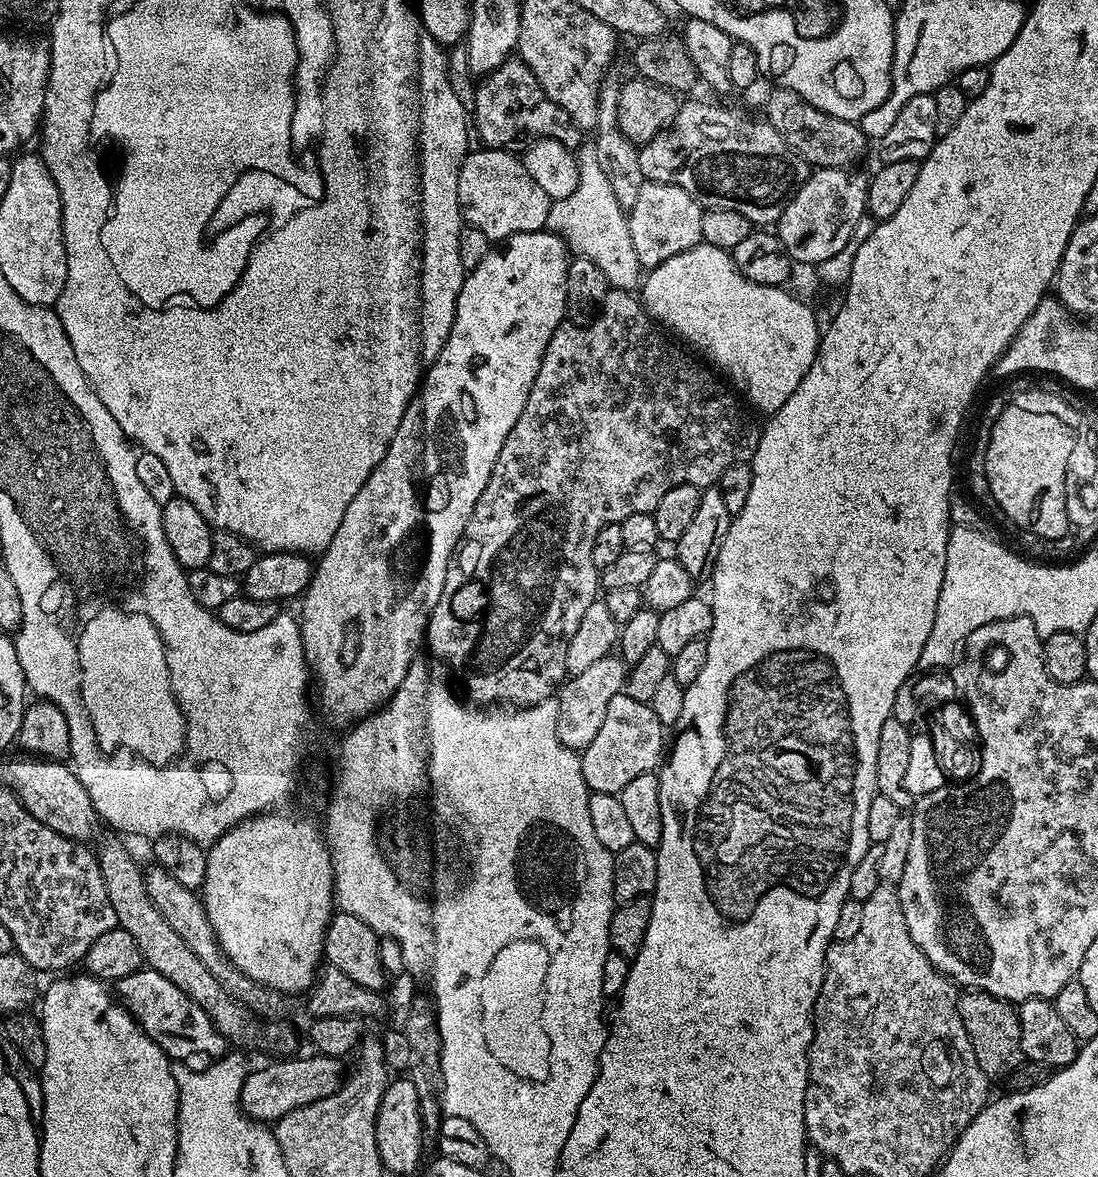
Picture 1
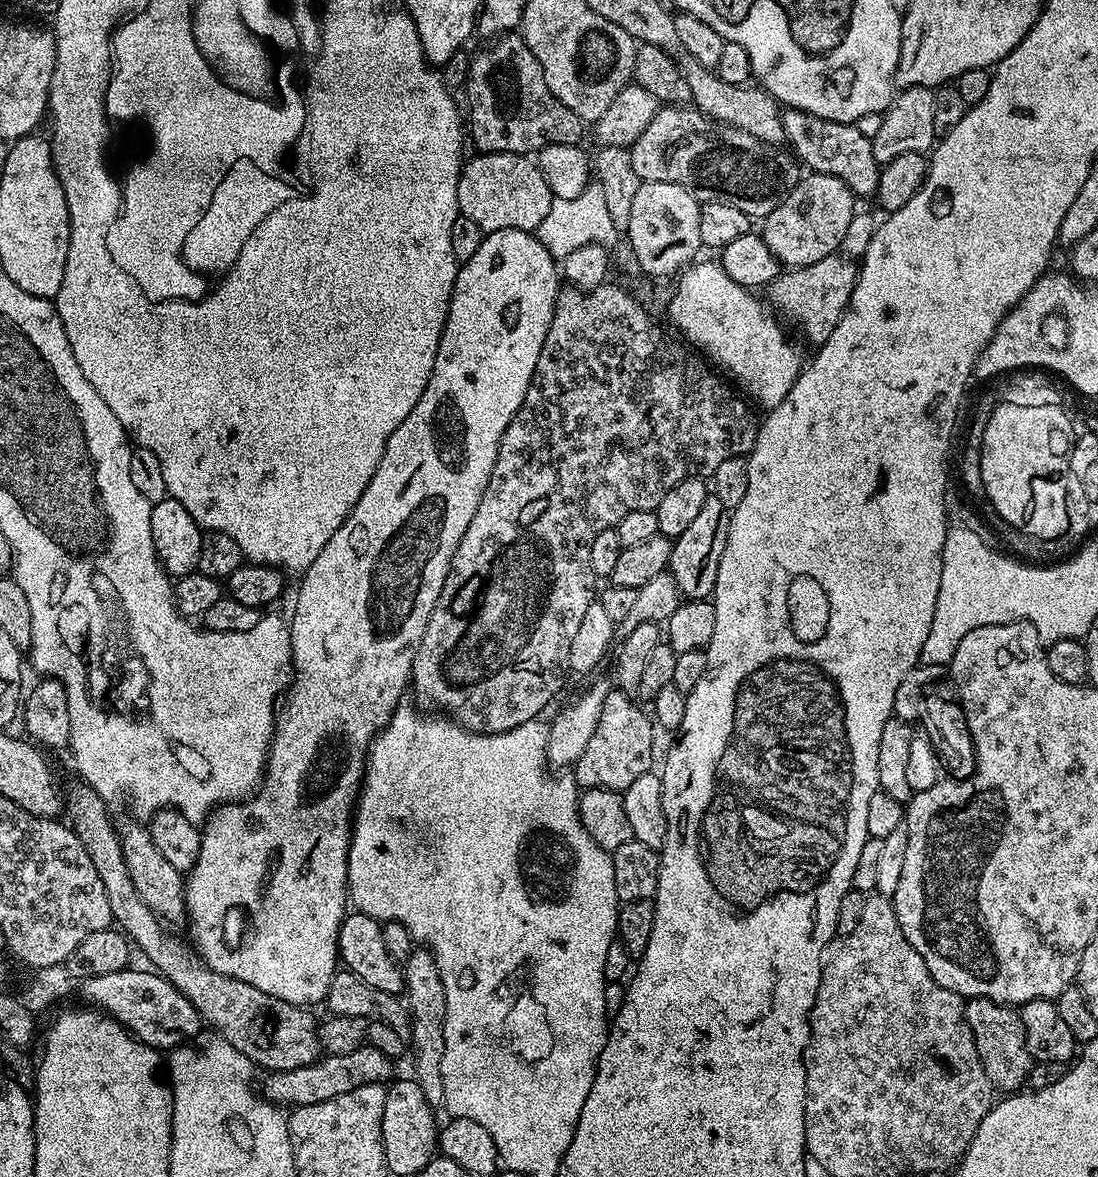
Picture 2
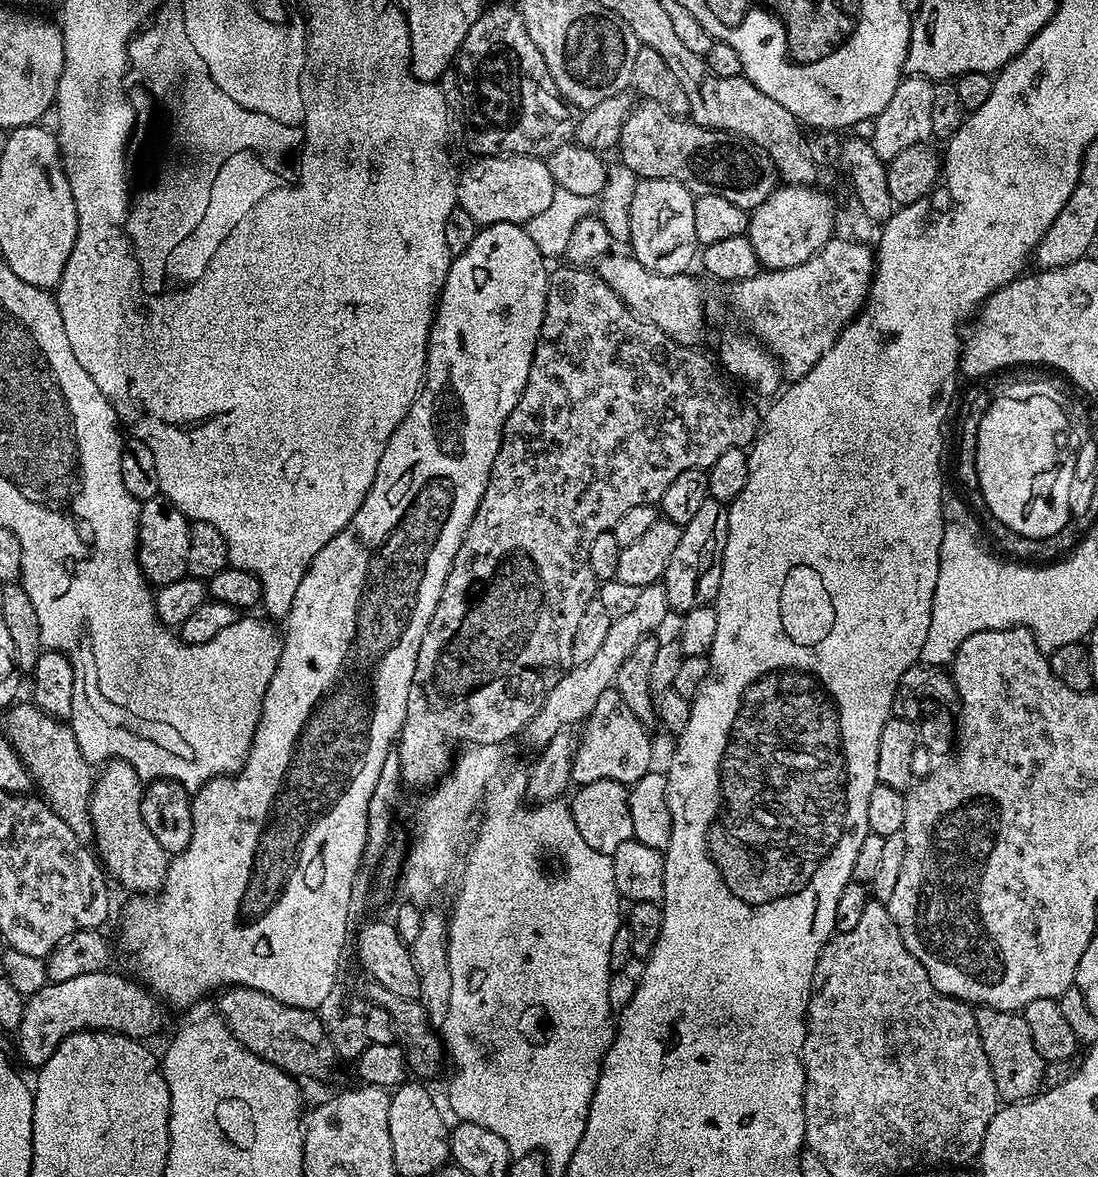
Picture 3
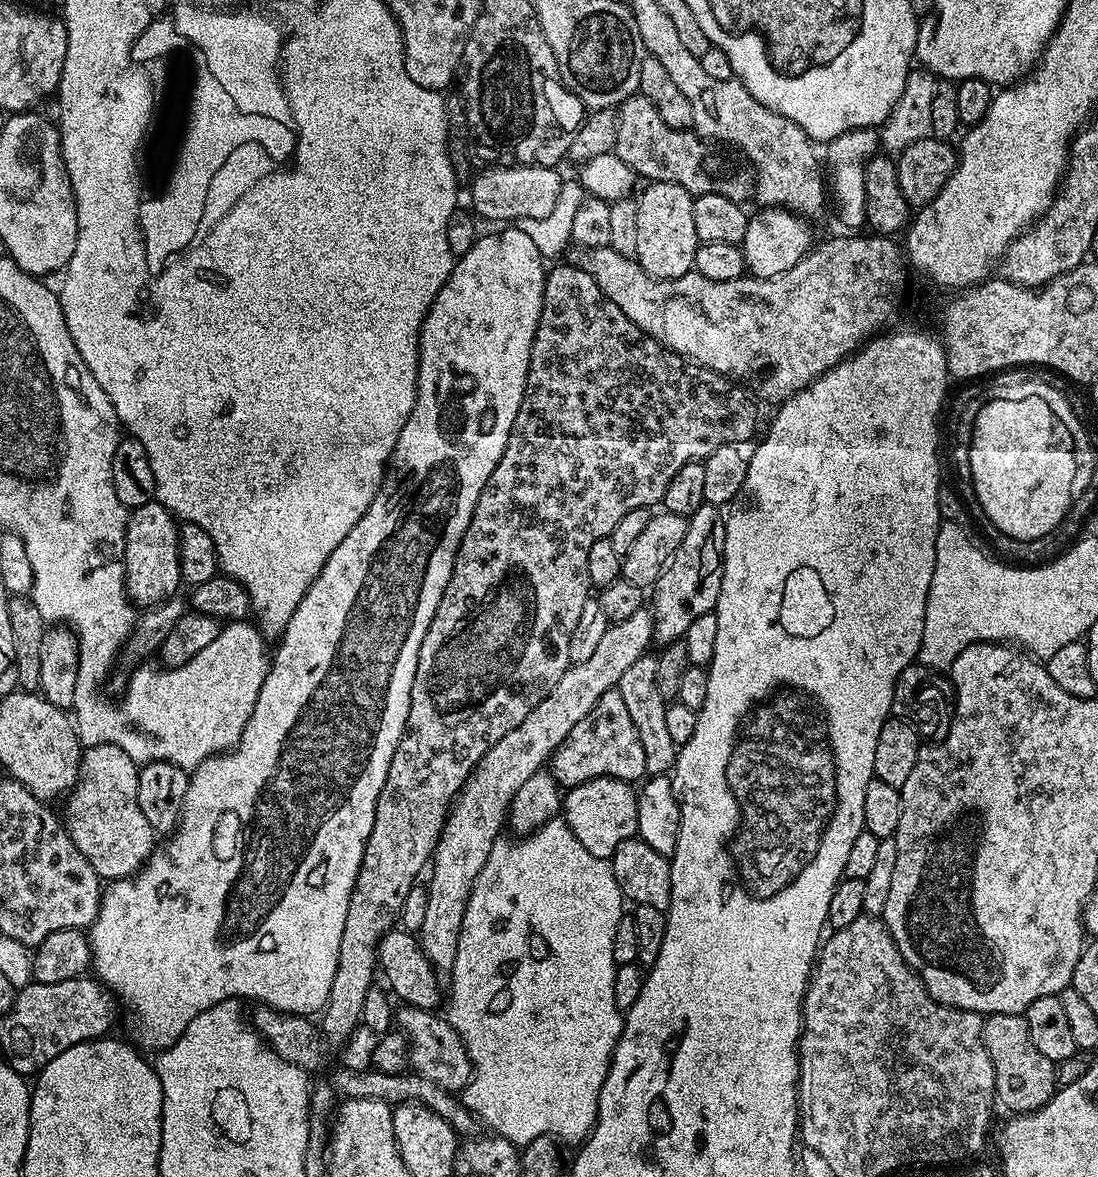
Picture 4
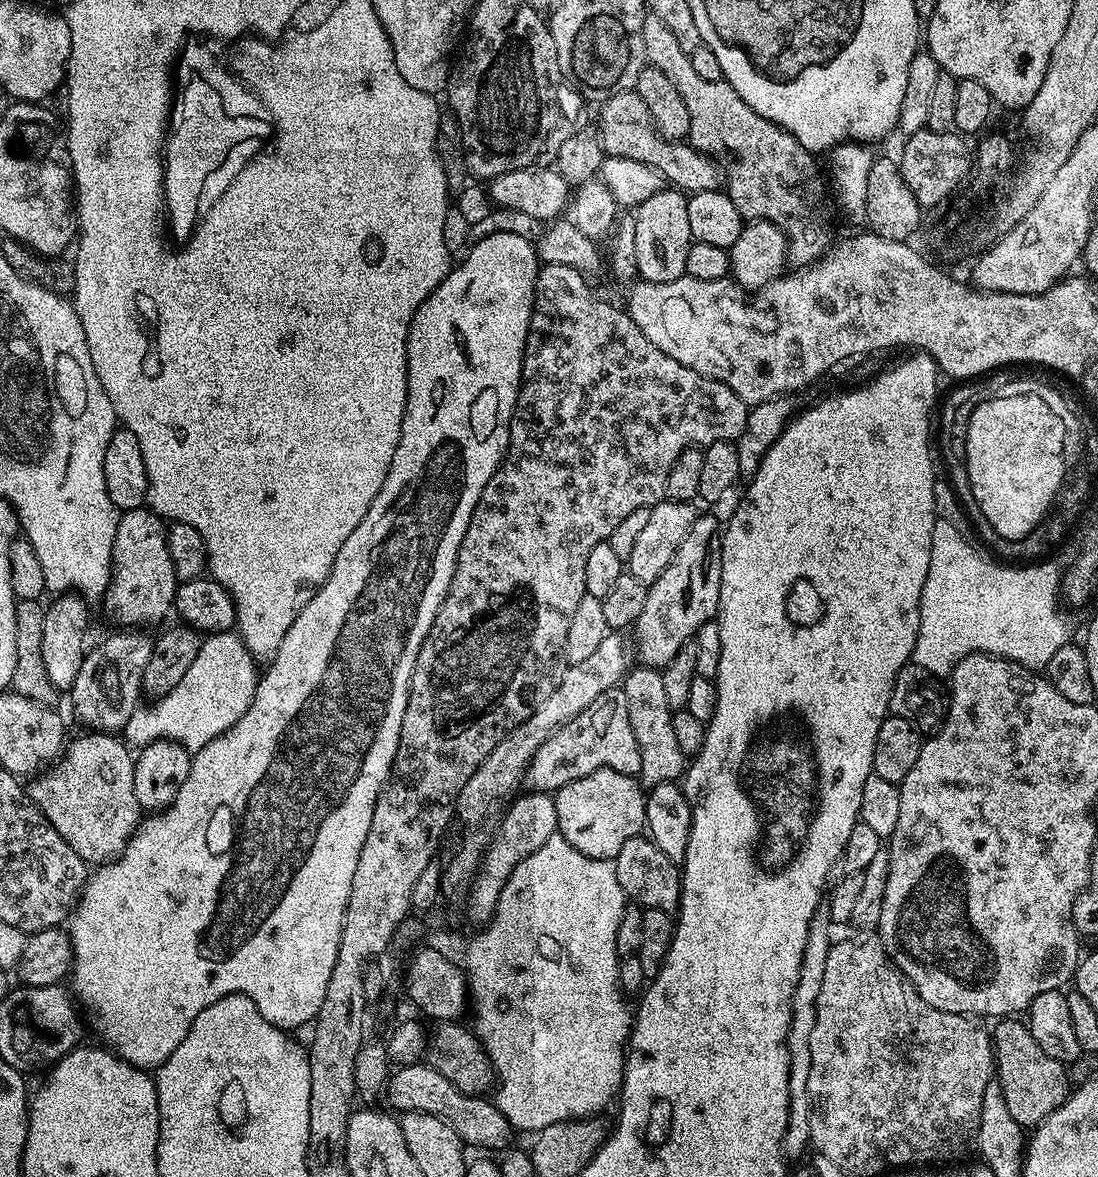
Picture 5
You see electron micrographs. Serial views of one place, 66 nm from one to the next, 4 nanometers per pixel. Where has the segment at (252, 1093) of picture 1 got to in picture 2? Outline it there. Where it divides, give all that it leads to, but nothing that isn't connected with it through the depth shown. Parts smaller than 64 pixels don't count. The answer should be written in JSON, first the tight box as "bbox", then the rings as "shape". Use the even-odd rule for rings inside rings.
{"bbox":[263,1046,393,1106],"shape":[[[365,1046],[354,1050],[350,1054],[331,1054],[302,1066],[298,1070],[286,1070],[285,1072],[268,1072],[264,1080],[263,1099],[271,1104],[281,1106],[299,1106],[302,1104],[317,1104],[326,1102],[338,1094],[346,1094],[350,1090],[358,1090],[358,1086],[367,1084],[387,1085],[393,1079],[393,1057],[382,1054],[382,1050],[371,1046]]]}

